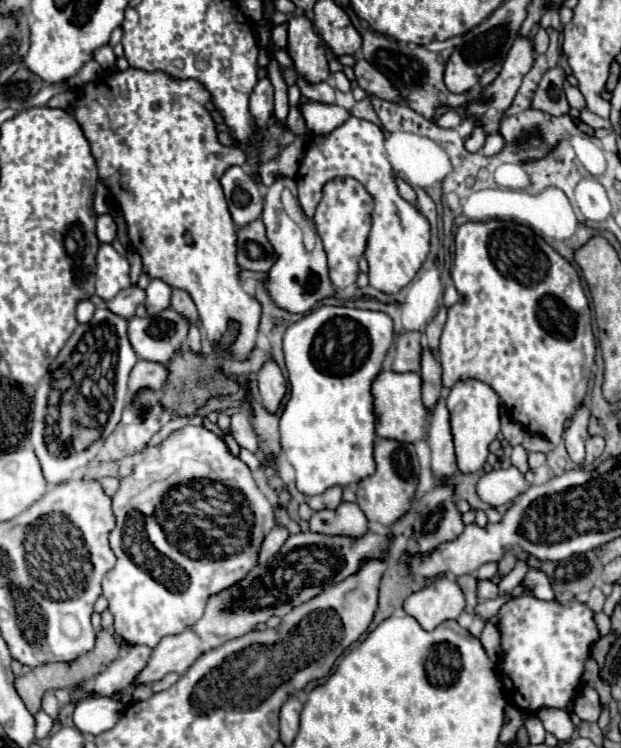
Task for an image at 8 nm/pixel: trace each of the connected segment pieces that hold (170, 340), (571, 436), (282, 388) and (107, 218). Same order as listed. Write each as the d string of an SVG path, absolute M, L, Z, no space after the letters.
M173 309L157 315L129 319L129 341L135 353L145 361L167 363L173 353L185 345L189 323Z
M579 405L571 417L571 423L565 431L565 445L575 463L581 463L585 459L585 441L589 439L587 425L589 425L589 407Z
M267 361L259 375L257 375L257 381L259 381L259 393L261 393L261 403L263 407L269 411L269 413L277 413L279 405L281 405L281 399L285 397L287 393L287 381L281 373L281 369L277 367L275 361Z
M101 215L97 217L97 237L101 243L111 243L115 239L115 223L111 219L111 215Z

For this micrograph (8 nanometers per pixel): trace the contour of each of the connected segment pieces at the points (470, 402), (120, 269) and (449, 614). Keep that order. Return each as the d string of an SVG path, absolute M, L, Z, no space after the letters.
M467 379L467 381L457 381L451 387L451 393L447 397L447 405L451 411L453 441L455 441L459 469L463 473L473 473L473 471L483 469L487 455L489 455L489 445L501 429L501 423L499 423L501 399L499 399L499 395L487 383L483 383L479 379Z
M101 245L97 251L97 295L103 301L111 301L129 285L129 261L111 245Z
M439 577L429 587L405 599L405 611L419 621L425 631L449 619L457 619L465 609L465 597L459 585L447 577Z

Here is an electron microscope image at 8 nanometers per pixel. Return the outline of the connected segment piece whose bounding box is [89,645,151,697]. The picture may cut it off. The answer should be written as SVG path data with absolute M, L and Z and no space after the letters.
M133 645L129 651L113 661L103 673L99 673L91 683L91 691L103 697L113 697L117 693L125 693L131 681L145 669L151 659L151 649L147 645Z

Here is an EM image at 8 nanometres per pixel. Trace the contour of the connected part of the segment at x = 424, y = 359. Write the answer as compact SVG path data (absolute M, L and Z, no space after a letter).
M423 349L421 355L421 379L423 379L423 403L431 411L433 405L439 399L439 391L443 387L441 383L441 363L437 355L431 349Z

